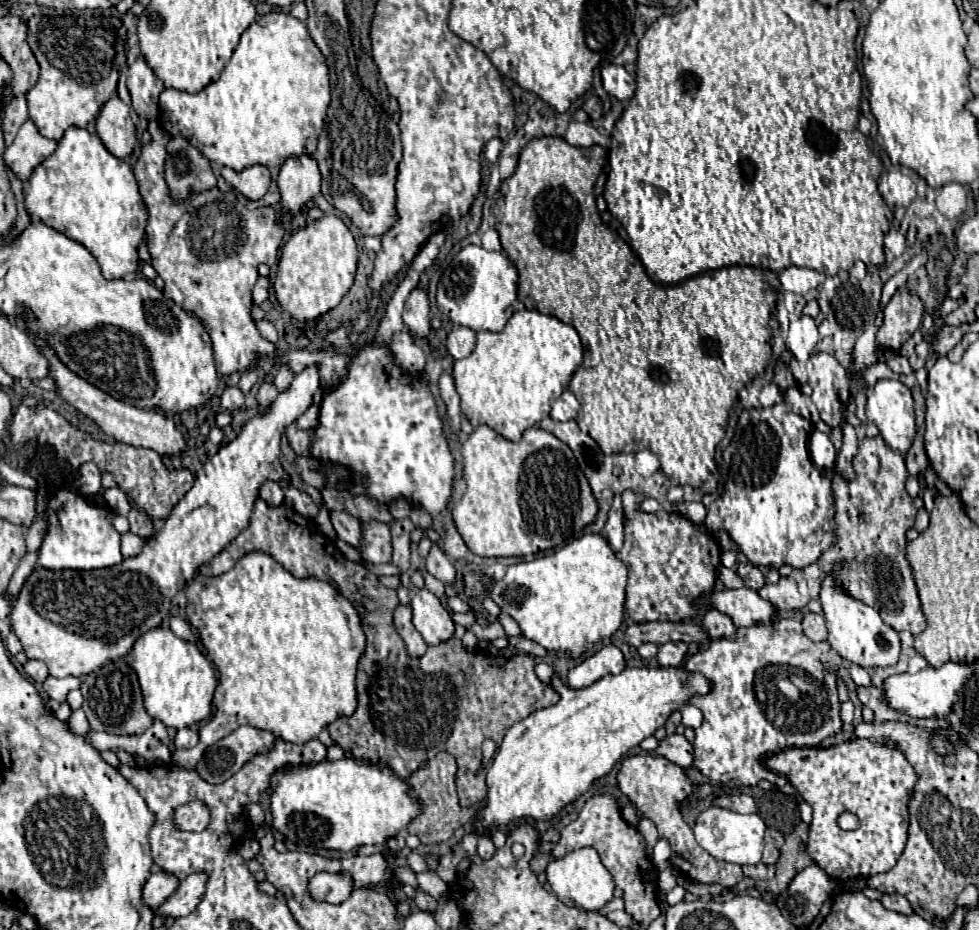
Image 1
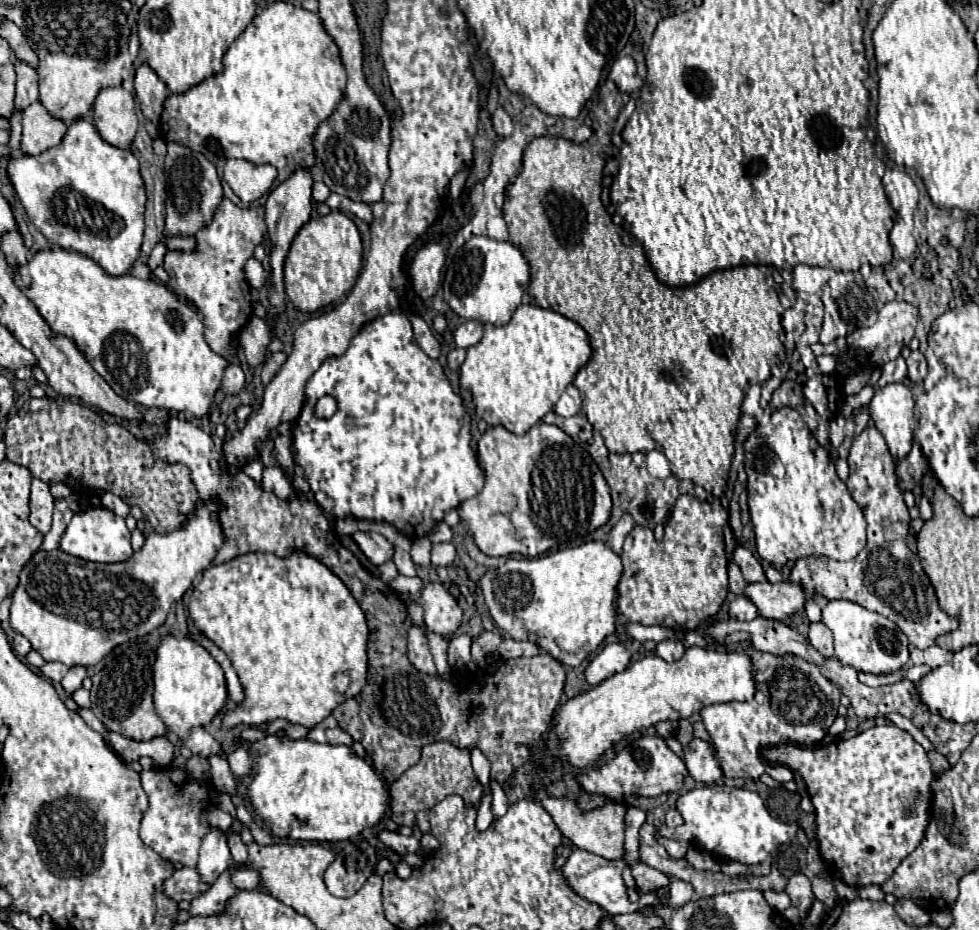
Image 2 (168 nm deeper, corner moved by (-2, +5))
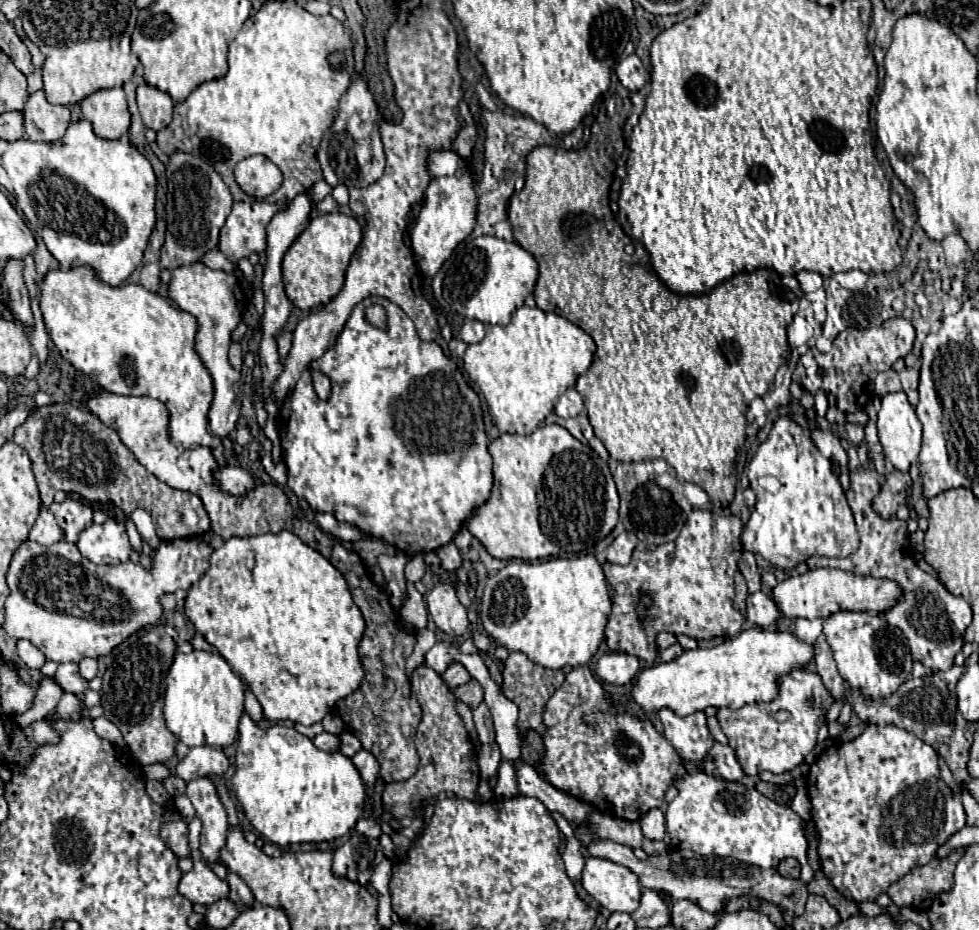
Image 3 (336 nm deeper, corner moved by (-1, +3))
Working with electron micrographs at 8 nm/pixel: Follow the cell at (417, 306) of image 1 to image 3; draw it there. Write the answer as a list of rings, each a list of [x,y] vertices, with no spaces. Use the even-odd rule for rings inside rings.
[[[433,151],[429,161],[431,183],[425,193],[425,203],[411,231],[411,247],[423,275],[433,277],[449,259],[453,249],[475,227],[475,189],[467,163],[455,151]]]

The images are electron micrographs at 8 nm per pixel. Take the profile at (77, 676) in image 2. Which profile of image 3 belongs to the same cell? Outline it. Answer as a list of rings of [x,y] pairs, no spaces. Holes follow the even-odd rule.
[[[83,659],[79,663],[79,673],[83,679],[91,681],[97,675],[97,659]]]

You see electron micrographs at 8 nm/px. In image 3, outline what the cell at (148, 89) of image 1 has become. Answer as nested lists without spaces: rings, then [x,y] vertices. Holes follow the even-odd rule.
[[[141,83],[137,87],[137,105],[139,105],[141,119],[149,129],[159,131],[169,125],[173,113],[173,99],[167,93],[147,83]]]

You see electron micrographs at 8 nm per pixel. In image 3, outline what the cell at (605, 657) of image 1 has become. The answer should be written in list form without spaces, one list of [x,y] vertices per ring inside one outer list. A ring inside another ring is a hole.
[[[605,653],[599,661],[597,661],[597,677],[605,683],[613,683],[613,685],[625,685],[629,681],[635,679],[639,671],[639,659],[635,655],[627,655],[627,653]]]

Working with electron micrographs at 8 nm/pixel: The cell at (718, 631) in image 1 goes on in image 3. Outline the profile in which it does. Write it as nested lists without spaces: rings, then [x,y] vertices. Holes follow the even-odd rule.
[[[759,591],[759,593],[753,593],[747,597],[747,607],[745,607],[745,613],[747,613],[747,619],[749,623],[757,625],[757,627],[763,627],[767,629],[769,625],[773,625],[779,617],[779,611],[777,611],[777,605],[773,603],[773,599],[769,599],[767,593]]]

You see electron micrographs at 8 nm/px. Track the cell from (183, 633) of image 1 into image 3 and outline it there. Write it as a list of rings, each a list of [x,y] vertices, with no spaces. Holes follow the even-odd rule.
[[[245,711],[239,721],[239,745],[235,753],[235,775],[231,779],[231,787],[235,787],[237,799],[243,805],[251,825],[265,839],[283,847],[293,843],[333,841],[347,835],[365,815],[365,809],[361,809],[361,805],[365,805],[367,787],[365,783],[361,783],[361,775],[349,757],[337,751],[327,753],[317,749],[309,737],[301,735],[293,727],[277,725],[277,735],[275,727],[263,731]]]

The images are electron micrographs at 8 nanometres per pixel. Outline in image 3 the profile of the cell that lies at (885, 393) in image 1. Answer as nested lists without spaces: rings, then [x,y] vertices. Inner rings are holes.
[[[903,391],[889,393],[881,399],[881,409],[877,413],[877,431],[879,431],[879,441],[885,451],[885,459],[891,461],[891,465],[899,471],[909,471],[911,463],[917,461],[919,449],[921,449],[921,423],[915,415],[913,405],[909,403],[907,395]]]

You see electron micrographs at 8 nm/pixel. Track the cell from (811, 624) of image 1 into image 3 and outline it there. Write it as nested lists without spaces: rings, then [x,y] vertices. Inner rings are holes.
[[[819,639],[815,641],[815,663],[817,663],[817,673],[821,675],[825,687],[831,691],[831,695],[837,699],[841,693],[843,693],[843,679],[837,671],[837,665],[835,665],[835,659],[831,655],[831,647],[827,641]]]

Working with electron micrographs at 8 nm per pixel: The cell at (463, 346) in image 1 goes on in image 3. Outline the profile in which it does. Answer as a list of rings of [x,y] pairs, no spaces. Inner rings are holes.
[[[465,319],[463,327],[461,327],[461,331],[459,331],[459,337],[461,337],[467,345],[471,345],[471,343],[479,343],[479,341],[483,339],[483,335],[485,335],[485,327],[483,327],[483,323],[479,323],[479,321],[471,321],[471,319]]]

